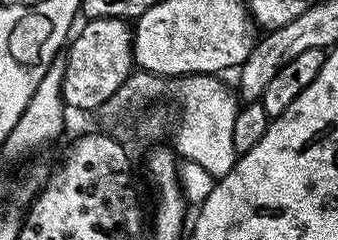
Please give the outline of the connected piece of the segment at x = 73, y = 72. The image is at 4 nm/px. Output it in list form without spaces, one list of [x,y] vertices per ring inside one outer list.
[[[86,19],[83,24],[82,28],[77,28],[78,36],[76,31],[69,40],[68,50],[64,55],[66,68],[62,96],[67,108],[97,112],[132,73],[134,33],[131,24],[124,19]]]

